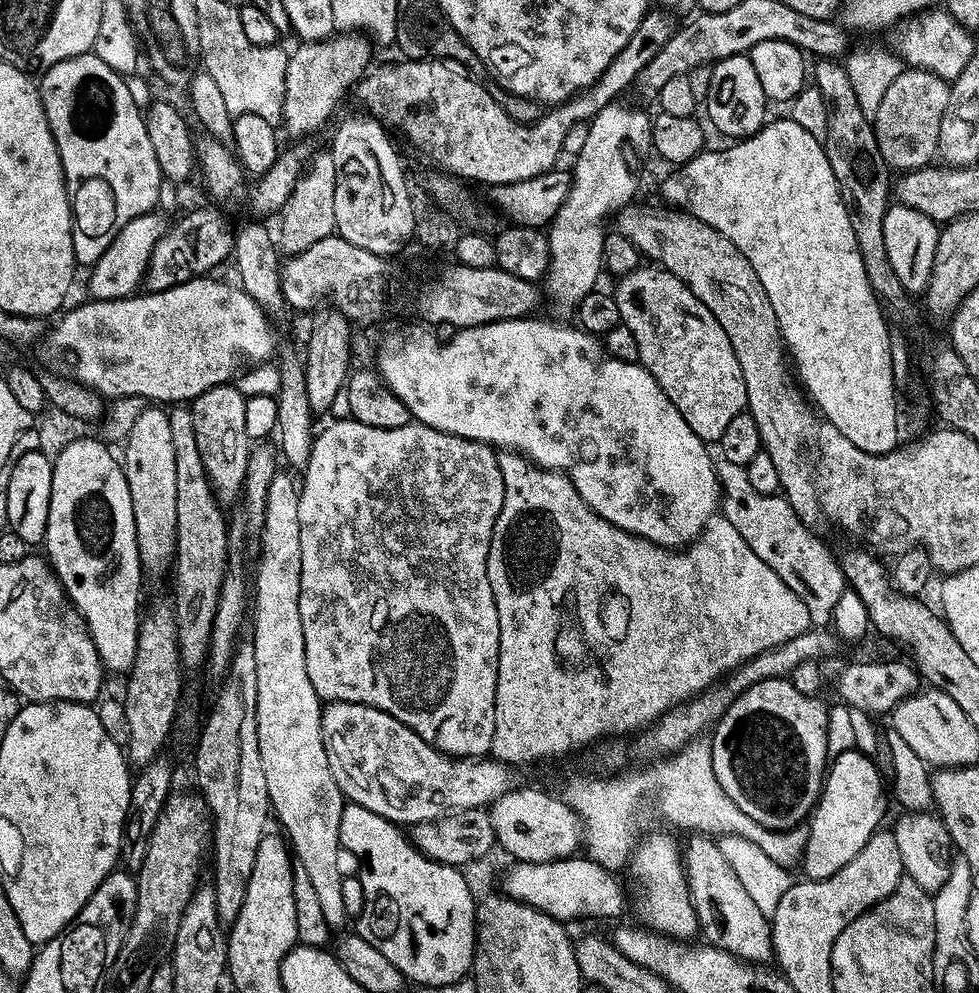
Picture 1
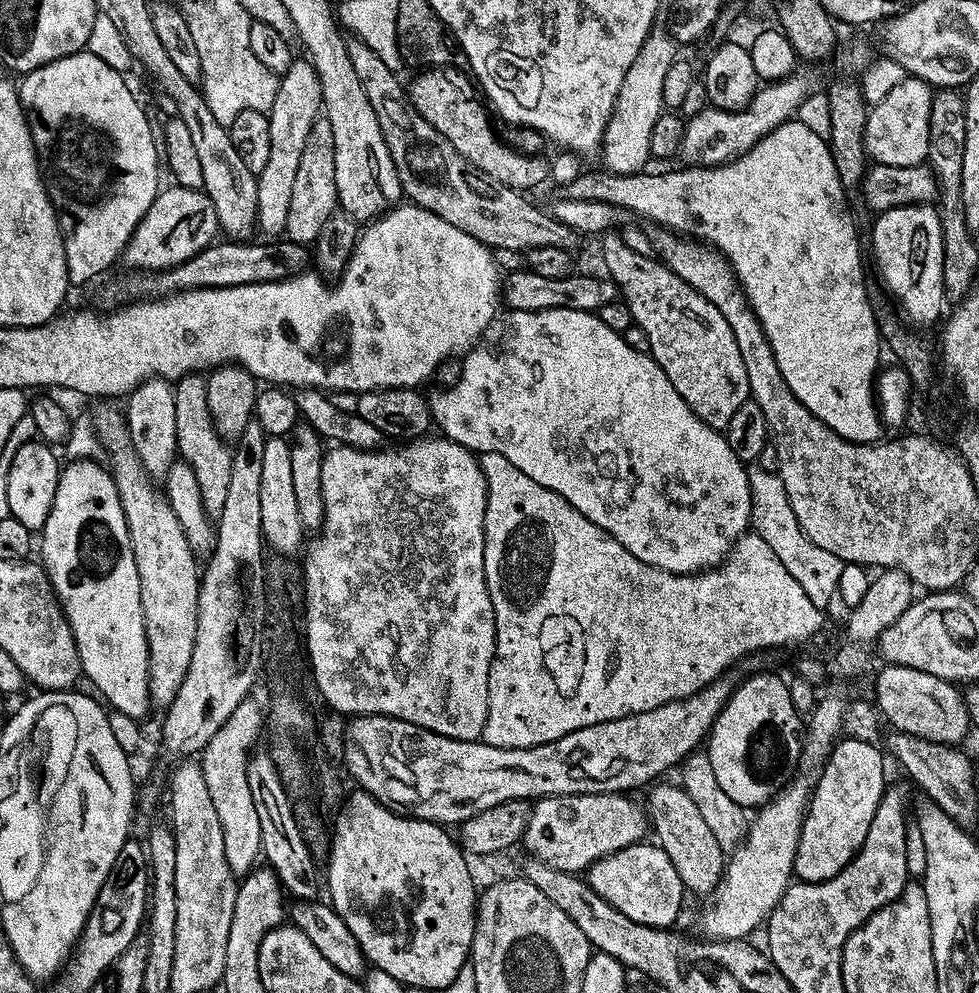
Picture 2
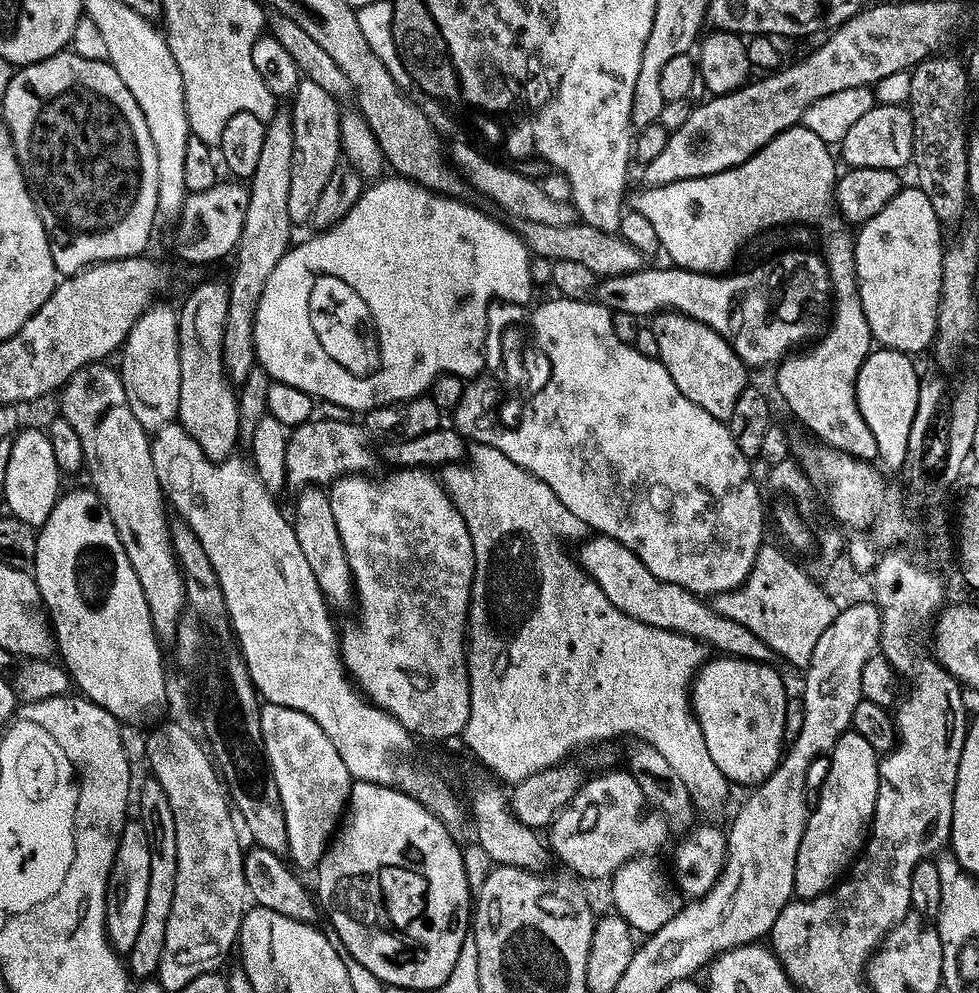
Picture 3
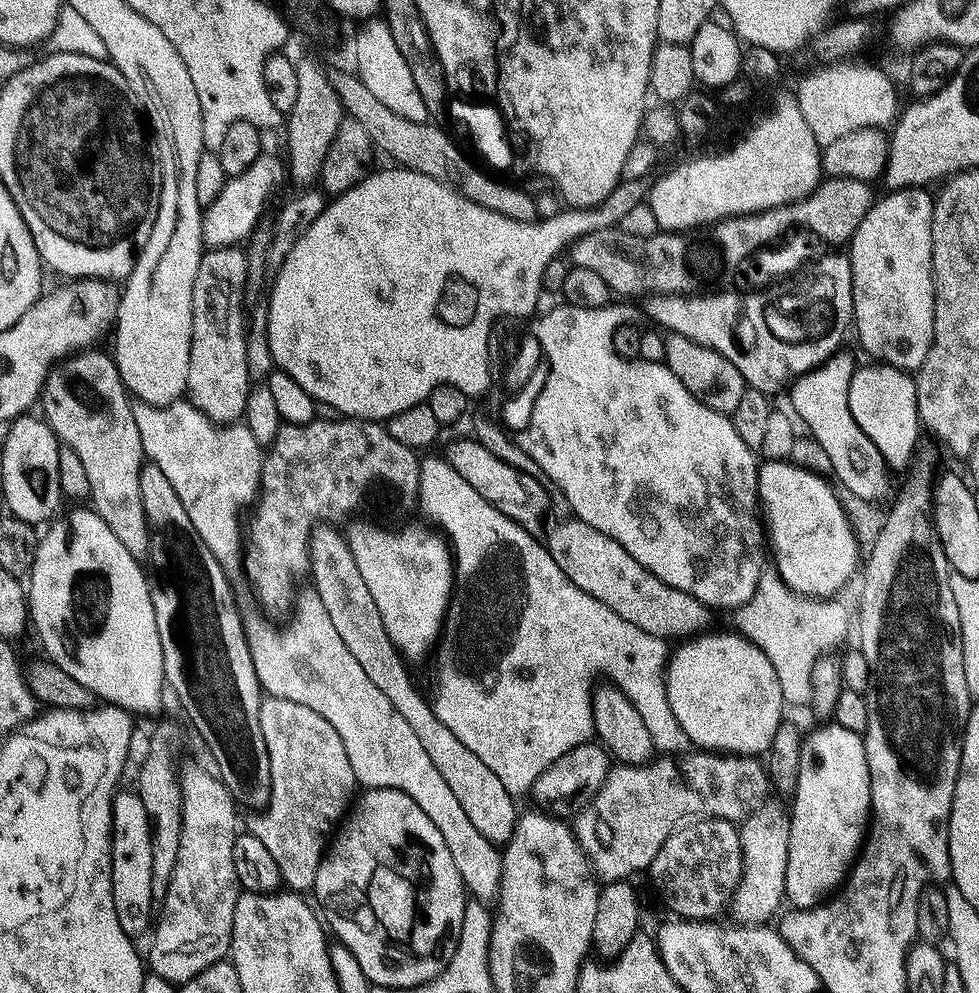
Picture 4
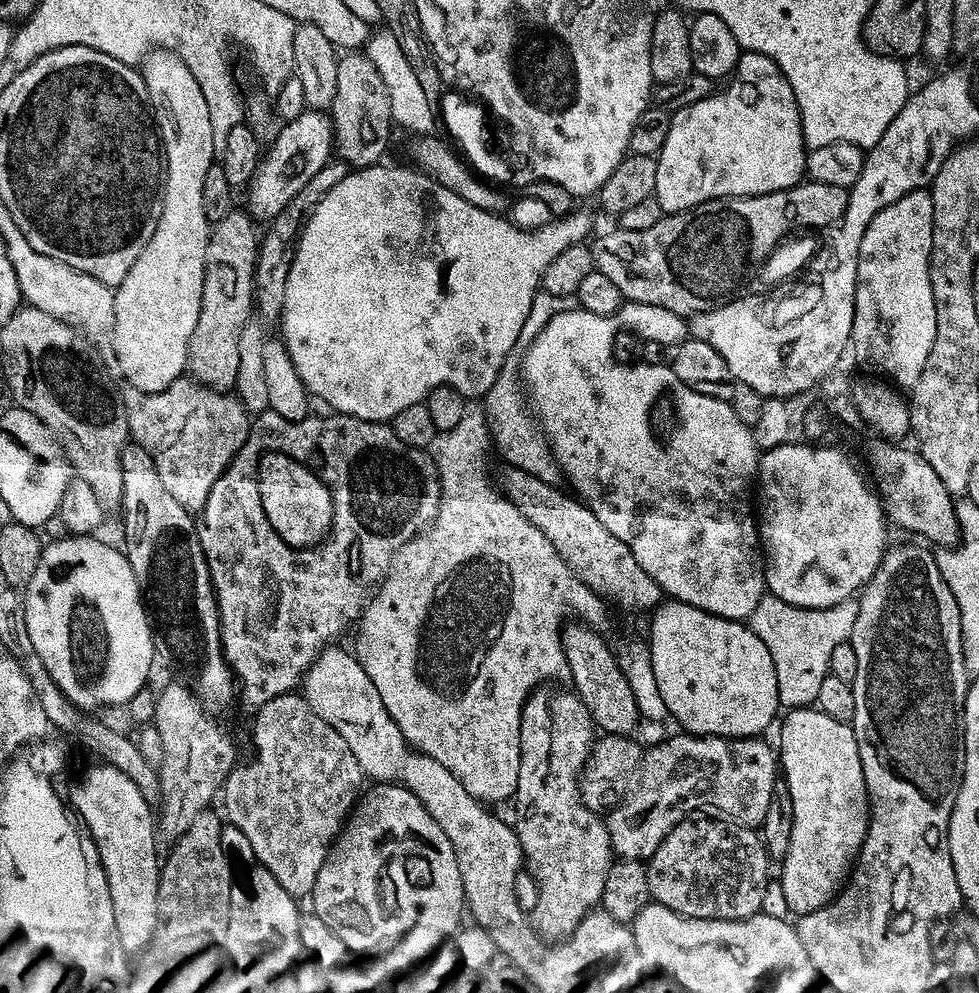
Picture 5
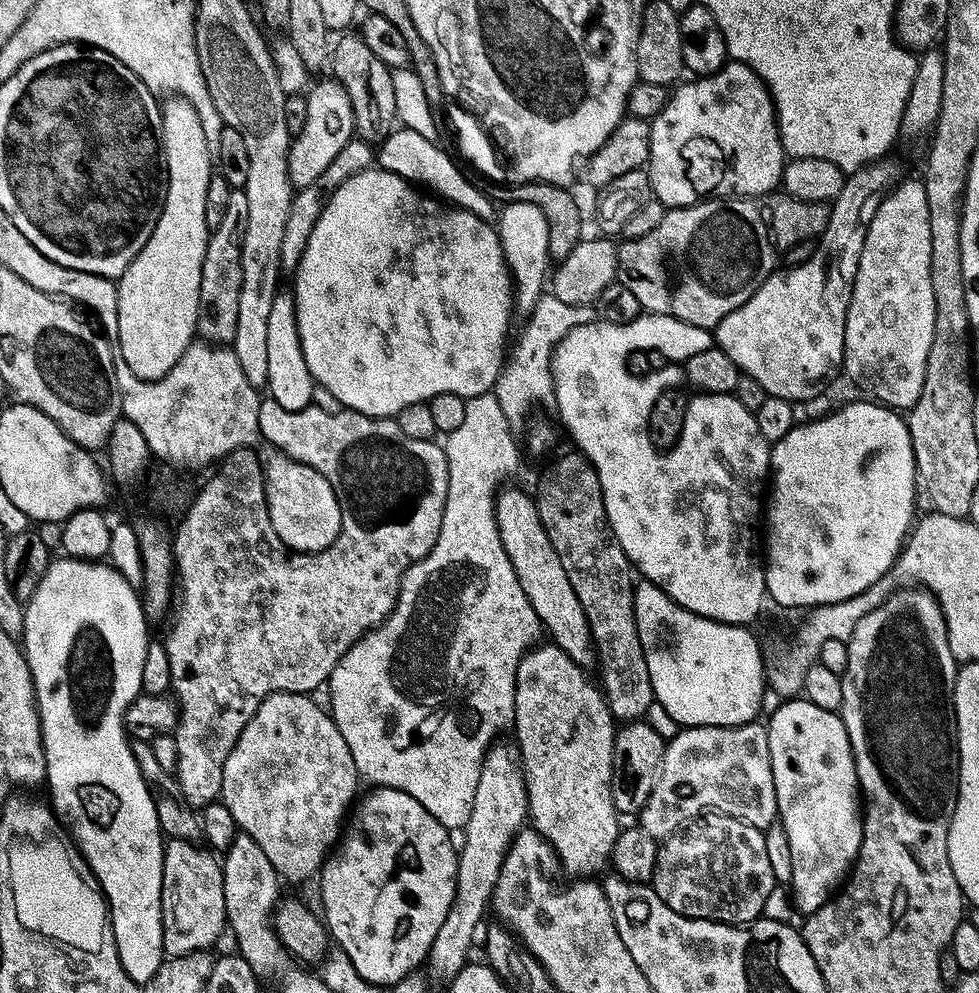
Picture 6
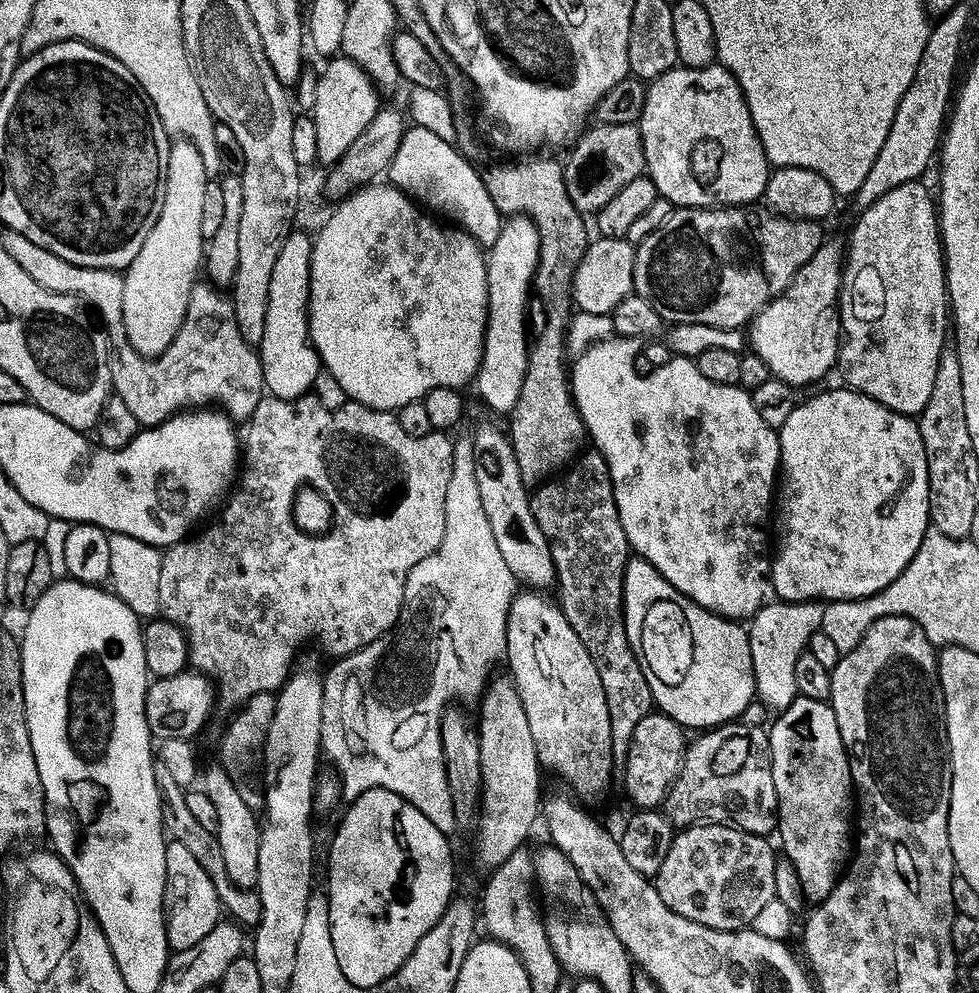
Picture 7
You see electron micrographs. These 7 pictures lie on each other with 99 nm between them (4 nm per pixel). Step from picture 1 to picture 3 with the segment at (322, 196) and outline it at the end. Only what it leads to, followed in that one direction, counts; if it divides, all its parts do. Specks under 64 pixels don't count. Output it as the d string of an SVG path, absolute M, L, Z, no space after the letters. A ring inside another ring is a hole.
M301 79L300 85L290 97L290 115L293 126L293 160L290 162L290 199L287 204L293 225L307 225L312 219L318 198L326 187L326 182L342 160L340 147L340 118L337 97L326 94L318 82Z

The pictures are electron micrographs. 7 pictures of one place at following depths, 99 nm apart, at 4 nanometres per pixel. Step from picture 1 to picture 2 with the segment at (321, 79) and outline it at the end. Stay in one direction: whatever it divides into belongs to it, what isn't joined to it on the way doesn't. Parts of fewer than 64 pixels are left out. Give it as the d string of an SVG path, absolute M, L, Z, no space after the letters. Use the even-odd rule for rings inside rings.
M304 58L295 59L291 66L279 77L277 88L274 96L274 102L271 103L271 110L267 113L268 121L270 122L270 155L266 161L266 170L262 170L256 177L257 180L257 192L258 192L258 210L257 210L257 222L256 227L262 233L265 232L265 237L268 238L280 238L285 235L284 227L286 226L286 214L290 214L290 194L294 191L294 178L298 174L298 160L302 158L303 147L306 144L307 135L310 134L310 128L313 126L316 119L319 119L322 110L320 103L320 83L318 82L316 71L314 70L311 61Z

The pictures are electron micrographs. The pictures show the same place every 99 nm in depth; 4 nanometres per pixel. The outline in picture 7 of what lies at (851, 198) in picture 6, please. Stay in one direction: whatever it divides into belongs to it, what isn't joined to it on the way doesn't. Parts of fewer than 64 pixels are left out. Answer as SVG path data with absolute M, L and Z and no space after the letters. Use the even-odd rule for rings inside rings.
M825 239L814 258L794 274L788 288L752 317L746 328L751 351L775 379L791 386L812 384L835 369L842 333L842 269L846 259L843 243Z

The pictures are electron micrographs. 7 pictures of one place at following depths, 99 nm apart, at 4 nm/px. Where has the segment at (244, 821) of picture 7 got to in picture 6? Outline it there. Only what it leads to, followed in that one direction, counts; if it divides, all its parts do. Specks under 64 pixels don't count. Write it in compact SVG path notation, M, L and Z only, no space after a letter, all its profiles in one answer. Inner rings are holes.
M238 832L224 853L223 889L226 899L226 922L233 932L237 951L257 974L268 972L280 960L282 947L272 927L272 913L279 901L280 877L260 846L250 836Z

